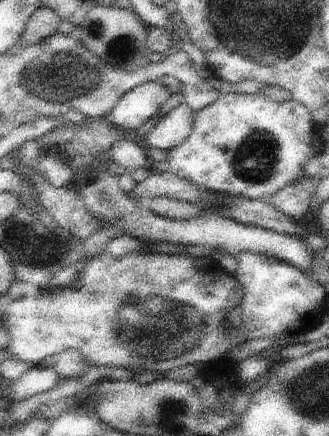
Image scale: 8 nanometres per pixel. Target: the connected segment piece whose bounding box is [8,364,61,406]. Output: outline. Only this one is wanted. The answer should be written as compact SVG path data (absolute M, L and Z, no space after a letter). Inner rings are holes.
M33 366L22 378L10 382L14 401L8 405L18 405L42 392L50 393L59 386L60 380L54 367Z

